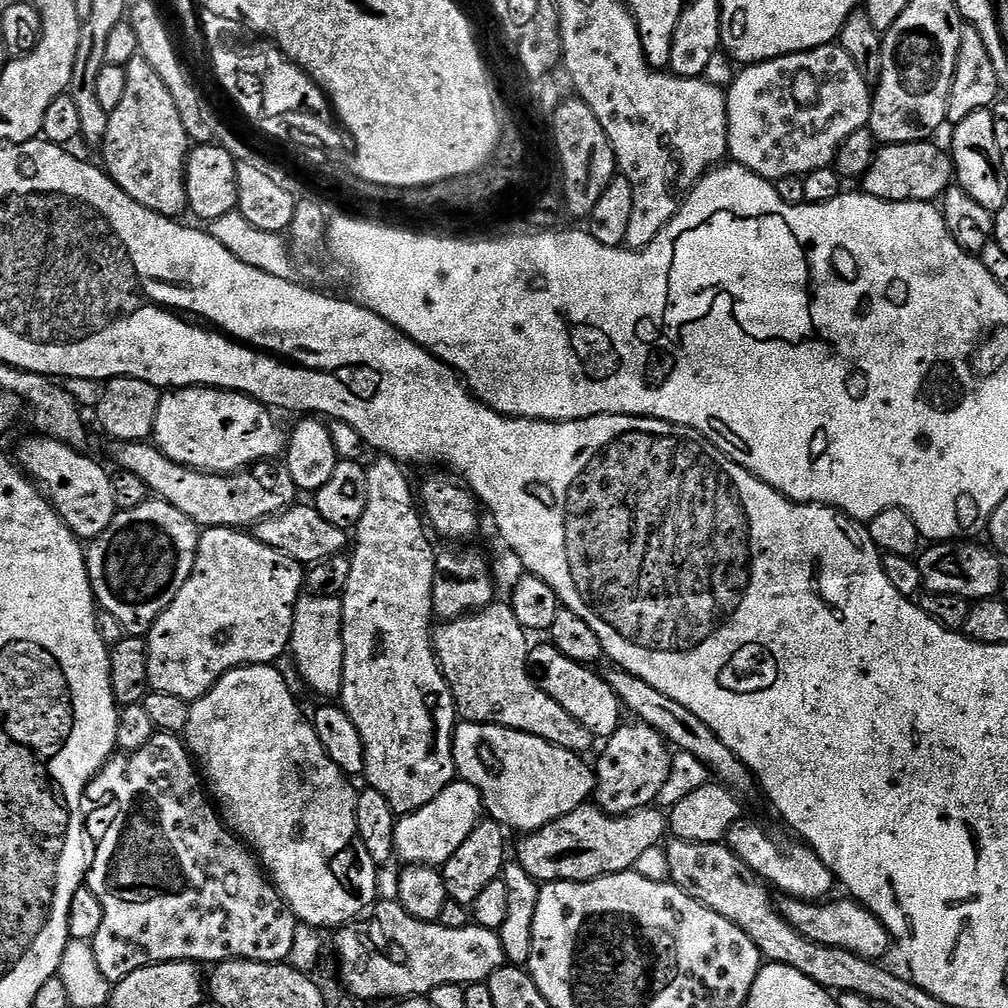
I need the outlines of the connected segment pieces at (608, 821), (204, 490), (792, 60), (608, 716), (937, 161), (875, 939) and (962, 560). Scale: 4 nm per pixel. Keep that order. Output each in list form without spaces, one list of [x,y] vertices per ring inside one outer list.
[[[589,802],[578,806],[570,814],[542,826],[537,832],[527,833],[524,840],[516,848],[515,859],[538,882],[553,880],[569,880],[570,882],[586,882],[597,880],[603,876],[613,876],[619,872],[631,872],[635,869],[638,858],[646,854],[646,850],[661,847],[669,835],[668,817],[659,807],[639,808],[625,816],[611,816]]]
[[[116,442],[111,445],[112,460],[121,472],[129,472],[146,482],[153,497],[182,510],[201,529],[205,528],[238,528],[251,529],[260,520],[285,512],[297,503],[298,490],[290,470],[279,459],[261,460],[243,472],[199,472],[182,466],[156,447],[152,442]]]
[[[835,43],[815,48],[809,52],[795,52],[789,56],[763,60],[761,64],[750,64],[741,67],[733,75],[732,83],[727,85],[726,95],[728,98],[728,156],[731,159],[736,159],[733,161],[739,167],[748,168],[754,174],[761,176],[763,180],[771,180],[773,182],[788,180],[791,176],[808,176],[811,172],[818,171],[819,168],[831,169],[836,158],[836,152],[842,146],[842,142],[846,142],[846,138],[850,138],[850,134],[854,134],[854,130],[867,128],[868,119],[872,113],[872,92],[869,84],[862,78],[858,66],[854,66],[850,54],[846,54],[846,50],[842,50]]]
[[[544,642],[533,643],[529,647],[528,672],[532,675],[532,681],[558,702],[558,706],[562,706],[562,710],[566,710],[570,718],[582,722],[582,726],[586,726],[586,730],[590,730],[593,737],[607,738],[619,730],[622,723],[620,699],[618,694],[614,694],[614,690],[610,690],[599,671],[596,673],[589,665],[566,658],[566,654],[562,654],[551,642]]]
[[[931,139],[919,140],[918,142],[906,142],[905,144],[886,144],[883,145],[877,151],[876,157],[874,158],[874,162],[870,166],[870,170],[868,173],[862,178],[862,190],[867,196],[873,196],[874,198],[882,198],[883,200],[889,200],[890,202],[922,202],[923,204],[927,204],[929,202],[939,201],[939,196],[943,194],[944,191],[947,190],[948,187],[953,187],[954,184],[954,165],[952,162],[951,155],[947,151],[944,152],[939,148],[938,145],[932,144]]]
[[[781,895],[778,900],[778,911],[782,918],[786,918],[786,922],[790,922],[790,926],[794,926],[798,934],[802,934],[810,942],[850,950],[867,960],[883,961],[885,959],[883,956],[888,952],[888,944],[890,948],[890,937],[886,926],[863,904],[858,904],[851,898],[843,899],[833,899],[831,902],[809,902],[796,900],[793,896]]]
[[[932,542],[918,556],[916,565],[923,591],[928,594],[954,594],[969,602],[993,599],[999,593],[996,591],[1004,576],[1001,557],[991,547],[960,543],[964,542]]]

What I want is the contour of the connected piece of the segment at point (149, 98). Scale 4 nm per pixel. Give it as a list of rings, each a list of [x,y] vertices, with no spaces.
[[[139,54],[126,66],[126,91],[122,93],[122,103],[118,110],[108,113],[102,151],[104,171],[127,196],[134,198],[134,202],[146,206],[152,212],[173,218],[179,217],[179,212],[183,213],[187,209],[184,164],[188,160],[190,141],[186,134],[186,126],[182,126],[182,114],[178,114],[178,106],[174,106],[174,98],[170,90],[166,90],[166,82],[158,78],[154,66],[150,66],[150,62],[146,62]]]

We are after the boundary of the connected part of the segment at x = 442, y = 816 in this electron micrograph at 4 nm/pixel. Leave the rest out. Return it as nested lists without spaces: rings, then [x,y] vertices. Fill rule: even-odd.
[[[456,778],[433,801],[408,815],[401,815],[396,822],[396,856],[404,864],[431,864],[442,866],[470,838],[470,830],[480,823],[484,803],[464,780]]]

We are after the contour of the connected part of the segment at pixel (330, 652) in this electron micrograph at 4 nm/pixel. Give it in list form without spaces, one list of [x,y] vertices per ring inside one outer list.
[[[301,595],[292,611],[292,643],[290,656],[293,656],[303,683],[309,684],[324,698],[339,697],[342,690],[342,670],[344,669],[344,647],[342,646],[342,606],[340,596]]]

